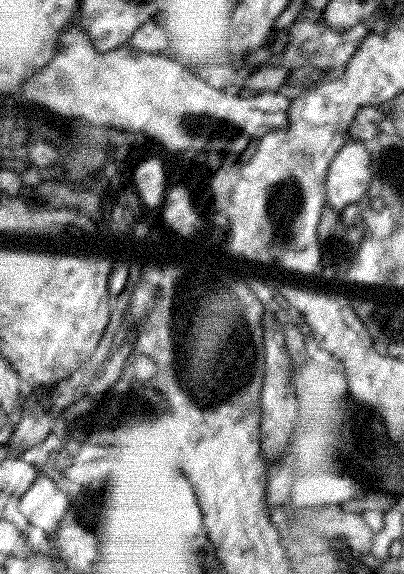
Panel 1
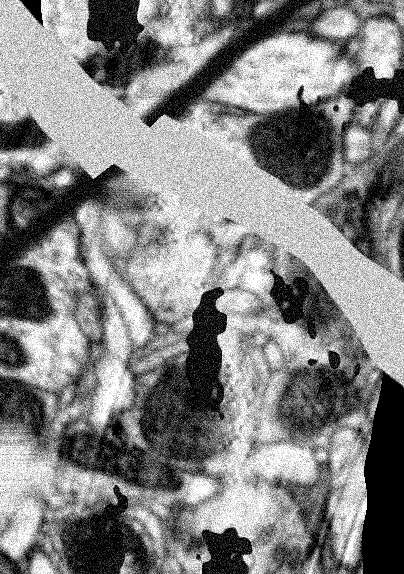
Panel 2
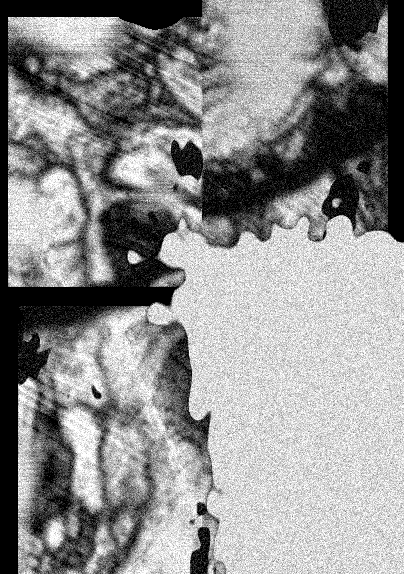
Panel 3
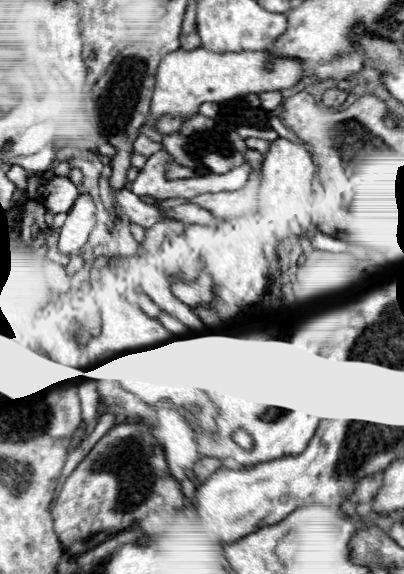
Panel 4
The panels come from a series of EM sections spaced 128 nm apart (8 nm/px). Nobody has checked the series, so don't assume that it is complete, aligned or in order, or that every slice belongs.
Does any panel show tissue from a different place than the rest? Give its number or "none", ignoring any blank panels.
none

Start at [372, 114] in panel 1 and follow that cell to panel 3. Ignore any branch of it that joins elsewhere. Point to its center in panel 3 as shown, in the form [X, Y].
[23, 161]

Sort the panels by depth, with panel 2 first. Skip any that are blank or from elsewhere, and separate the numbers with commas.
2, 3, 1, 4

